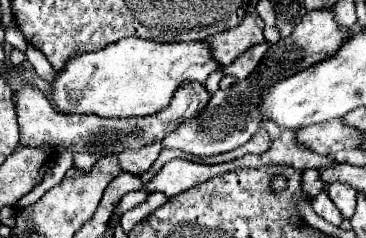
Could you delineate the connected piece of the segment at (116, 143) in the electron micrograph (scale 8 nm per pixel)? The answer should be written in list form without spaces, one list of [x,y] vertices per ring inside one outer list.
[[[188,82],[188,84],[180,84],[168,108],[156,114],[150,114],[144,118],[100,118],[94,114],[86,116],[86,114],[56,112],[56,108],[50,106],[50,102],[44,98],[40,90],[36,90],[30,84],[24,84],[16,92],[20,146],[34,146],[34,148],[48,150],[50,162],[56,158],[56,154],[62,154],[62,150],[72,150],[72,158],[74,158],[72,168],[78,168],[80,172],[90,172],[92,166],[106,154],[138,150],[156,140],[162,140],[166,134],[174,132],[182,120],[196,118],[206,108],[208,100],[210,100],[210,94],[204,84]]]

